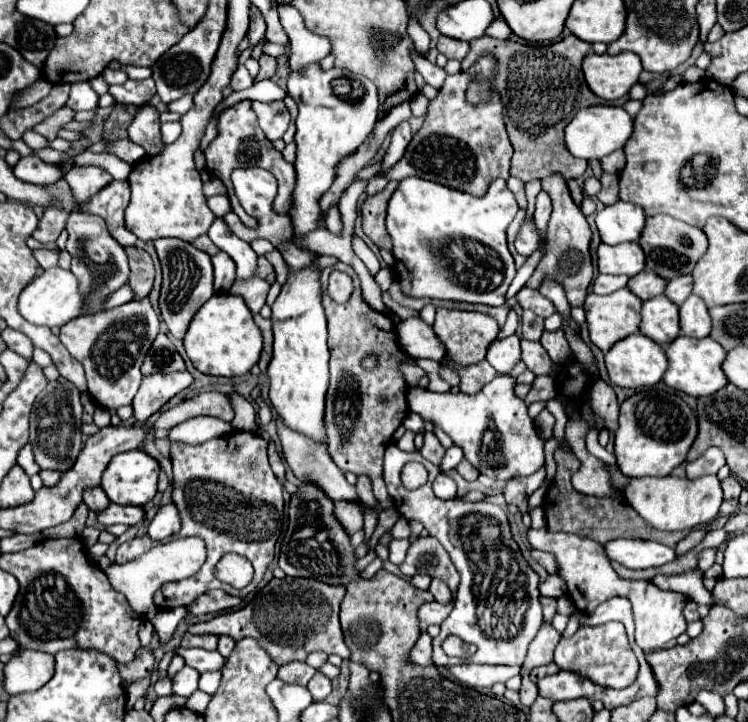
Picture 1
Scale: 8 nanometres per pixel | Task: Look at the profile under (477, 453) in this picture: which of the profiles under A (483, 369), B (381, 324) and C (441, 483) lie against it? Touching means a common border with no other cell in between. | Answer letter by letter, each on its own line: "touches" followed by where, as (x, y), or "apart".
A: touches (479, 389)
B: touches (407, 400)
C: apart

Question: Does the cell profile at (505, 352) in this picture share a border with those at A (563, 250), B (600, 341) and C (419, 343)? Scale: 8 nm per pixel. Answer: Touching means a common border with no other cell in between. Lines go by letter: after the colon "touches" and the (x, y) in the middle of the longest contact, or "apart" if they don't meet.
A: apart
B: apart
C: apart

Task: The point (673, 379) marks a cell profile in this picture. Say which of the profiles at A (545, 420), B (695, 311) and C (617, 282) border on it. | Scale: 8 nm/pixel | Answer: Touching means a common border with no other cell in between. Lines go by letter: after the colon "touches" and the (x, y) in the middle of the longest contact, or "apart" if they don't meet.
A: apart
B: touches (694, 337)
C: apart

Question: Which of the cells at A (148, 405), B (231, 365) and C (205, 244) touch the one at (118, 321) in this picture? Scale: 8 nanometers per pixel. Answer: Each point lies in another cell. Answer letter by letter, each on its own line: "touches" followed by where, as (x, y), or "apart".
A: touches (137, 391)
B: apart
C: apart

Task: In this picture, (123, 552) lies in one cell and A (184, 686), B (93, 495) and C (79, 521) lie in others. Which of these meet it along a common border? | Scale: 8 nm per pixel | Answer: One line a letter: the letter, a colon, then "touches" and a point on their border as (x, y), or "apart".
A: apart
B: apart
C: apart

